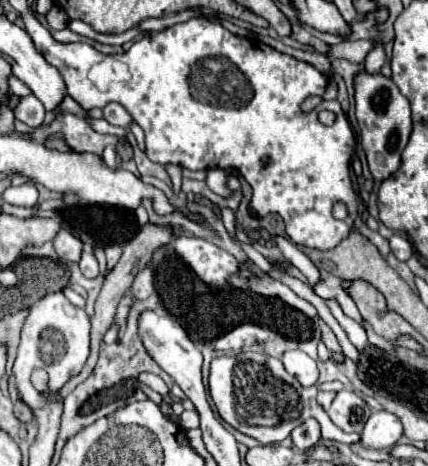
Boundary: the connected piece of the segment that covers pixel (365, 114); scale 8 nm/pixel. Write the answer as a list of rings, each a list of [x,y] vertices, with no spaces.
[[[358,73],[354,83],[356,83],[356,117],[360,125],[362,149],[366,153],[372,177],[376,181],[384,181],[390,175],[394,175],[400,167],[400,155],[412,131],[410,105],[408,99],[396,87],[396,83],[392,79],[386,79],[384,75]]]

